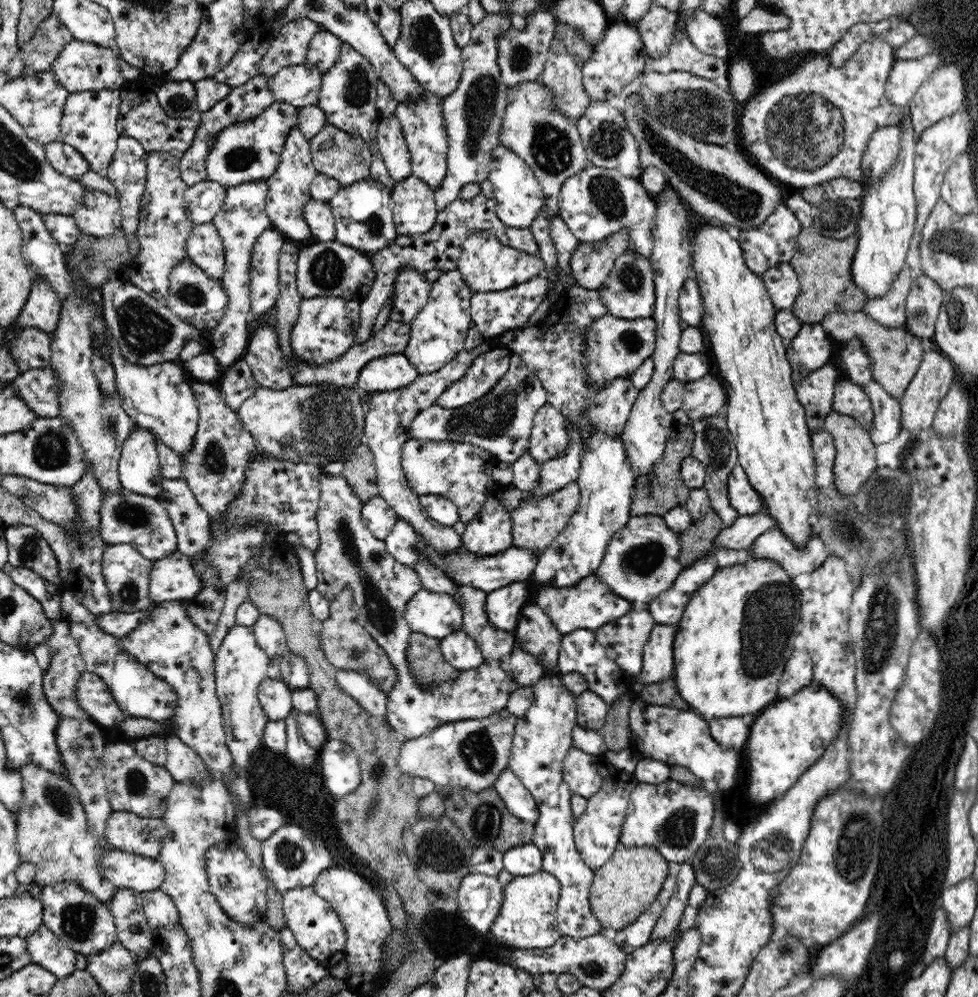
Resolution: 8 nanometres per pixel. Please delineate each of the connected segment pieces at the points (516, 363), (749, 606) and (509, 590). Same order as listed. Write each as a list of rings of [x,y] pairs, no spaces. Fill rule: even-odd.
[[[514,352],[510,356],[508,372],[496,384],[492,391],[479,400],[474,400],[461,408],[445,409],[436,404],[425,408],[411,420],[409,424],[409,438],[414,440],[452,440],[474,444],[492,453],[496,458],[506,464],[514,464],[528,447],[528,440],[531,436],[533,420],[540,407],[547,403],[547,392],[541,384],[540,378],[532,372],[531,368]]]
[[[750,557],[745,563],[737,564],[734,566],[727,566],[718,568],[716,574],[709,579],[704,586],[693,592],[684,608],[684,614],[678,622],[678,632],[674,638],[674,679],[676,679],[676,687],[680,691],[682,698],[690,704],[690,709],[705,722],[710,720],[718,720],[718,718],[738,718],[738,716],[746,716],[748,714],[758,715],[767,706],[770,706],[778,700],[778,686],[779,680],[784,672],[786,663],[794,651],[794,640],[798,636],[802,622],[802,599],[800,599],[800,591],[798,587],[792,583],[792,577],[784,572],[784,568],[780,563],[772,559],[756,559]]]
[[[528,581],[515,582],[488,593],[484,613],[500,631],[514,631],[524,604],[533,602],[533,587]]]

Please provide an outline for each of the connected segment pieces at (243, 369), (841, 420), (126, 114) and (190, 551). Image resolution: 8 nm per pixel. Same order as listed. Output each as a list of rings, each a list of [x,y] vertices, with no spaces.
[[[243,358],[228,367],[220,380],[220,392],[223,394],[225,403],[232,410],[236,410],[259,388],[250,365]]]
[[[832,411],[826,420],[824,420],[824,429],[832,435],[834,445],[836,445],[836,458],[832,464],[832,473],[834,483],[840,495],[852,496],[862,490],[862,485],[874,474],[877,469],[876,449],[872,443],[868,431],[850,415],[840,414]]]
[[[142,79],[126,80],[120,86],[120,114],[116,120],[116,129],[120,136],[132,137],[146,149],[146,152],[170,152],[179,159],[184,156],[184,152],[192,146],[196,130],[200,126],[200,119],[197,117],[190,119],[170,118],[166,111],[160,107],[158,97],[154,95],[154,87],[149,82]]]
[[[184,478],[164,479],[160,494],[155,499],[168,511],[178,535],[180,553],[190,557],[207,548],[211,542],[211,517],[200,506]]]

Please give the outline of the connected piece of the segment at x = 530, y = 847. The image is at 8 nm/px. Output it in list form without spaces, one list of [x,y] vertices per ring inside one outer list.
[[[534,843],[504,851],[504,869],[514,876],[530,876],[543,870],[543,854]]]

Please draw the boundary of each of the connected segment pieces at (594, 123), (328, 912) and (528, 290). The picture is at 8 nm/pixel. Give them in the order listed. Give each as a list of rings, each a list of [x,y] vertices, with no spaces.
[[[592,101],[586,112],[574,121],[578,134],[582,137],[586,156],[594,167],[602,167],[617,170],[624,176],[638,179],[645,169],[640,163],[638,145],[634,141],[632,131],[624,127],[622,111],[610,106],[606,101]]]
[[[312,887],[288,889],[283,893],[283,909],[287,927],[292,930],[300,948],[315,958],[327,969],[336,966],[345,958],[345,944],[347,934],[338,913],[332,905],[314,892]]]
[[[535,277],[523,284],[496,292],[473,293],[470,306],[470,323],[465,348],[480,346],[483,341],[492,341],[493,338],[502,335],[506,330],[520,329],[525,322],[541,313],[539,307],[546,303],[549,292],[549,284],[545,277]]]

